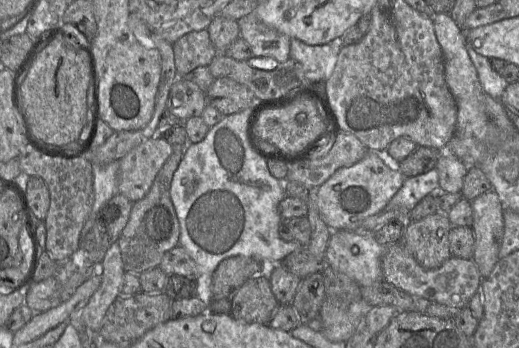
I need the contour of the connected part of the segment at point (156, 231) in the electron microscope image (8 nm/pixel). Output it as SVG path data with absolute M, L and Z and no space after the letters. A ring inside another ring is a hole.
M180 147L173 149L173 153L156 175L148 193L142 199L133 202L128 222L117 240L125 272L140 275L149 269L159 267L163 255L179 245L180 225L171 201L170 185L182 159L182 151Z

